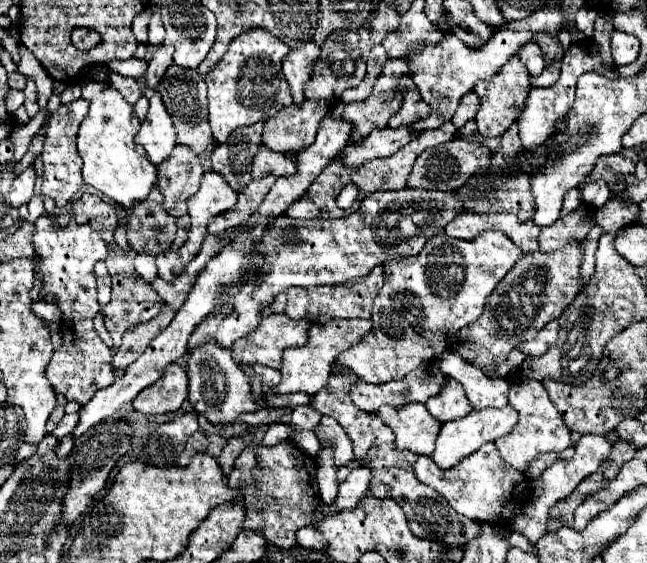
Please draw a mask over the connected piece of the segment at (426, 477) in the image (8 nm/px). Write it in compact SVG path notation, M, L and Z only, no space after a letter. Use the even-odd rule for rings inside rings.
M494 443L482 445L478 451L474 451L474 455L468 455L450 469L442 469L432 461L432 457L420 455L414 463L414 475L420 483L436 489L442 497L446 497L446 501L454 507L456 513L490 525L506 523L514 515L514 509L526 487L524 473L514 471L514 467L506 465L500 459Z

